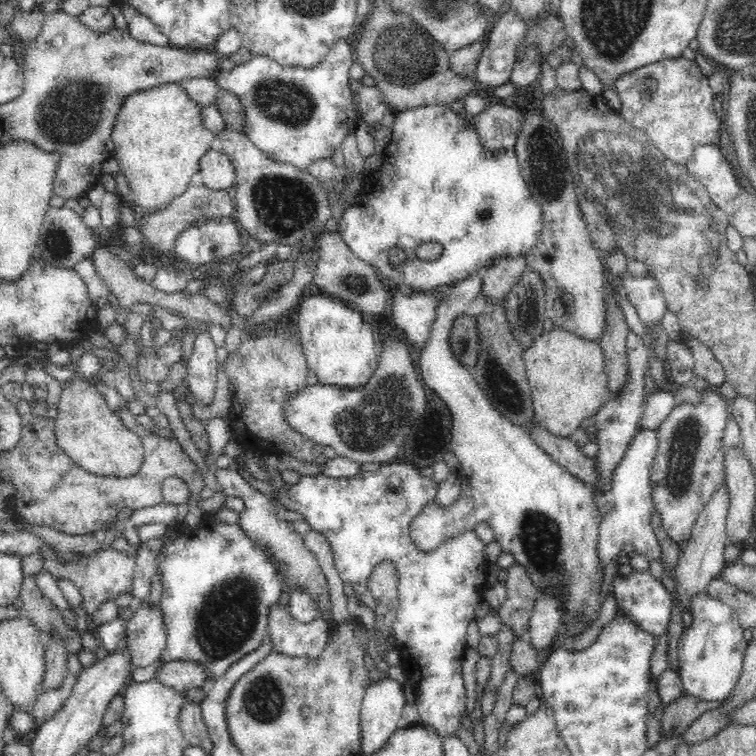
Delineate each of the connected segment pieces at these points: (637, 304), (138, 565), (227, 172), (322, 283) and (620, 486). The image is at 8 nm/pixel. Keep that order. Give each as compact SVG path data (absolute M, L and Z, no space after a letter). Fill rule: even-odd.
M629 270L621 275L619 280L626 292L627 299L639 314L639 319L646 328L652 328L661 323L667 306L656 282L652 276L633 277Z
M138 545L138 553L134 558L134 576L131 590L133 601L129 603L129 607L122 608L122 616L120 616L122 618L126 618L126 616L130 618L133 615L134 610L136 610L146 598L149 598L150 584L152 584L152 578L154 578L154 575L158 570L156 553L148 549L146 545ZM124 610L128 610L130 614L126 614Z
M215 146L202 156L199 164L204 185L212 190L232 190L235 170L227 154Z
M333 229L324 230L316 239L316 248L319 259L314 262L314 278L312 283L319 286L325 294L333 294L349 304L356 311L361 311L368 318L377 321L382 318L386 310L386 302L389 301L389 290L378 280L378 273L353 254L346 241Z
M656 429L637 433L614 472L611 491L615 505L612 512L599 522L597 544L598 563L600 563L601 570L604 570L612 560L618 560L626 542L631 542L636 549L635 553L644 556L649 562L660 563L662 561L662 548L650 525L650 516L655 512L650 489L651 464L658 454L658 437L654 434L655 432Z

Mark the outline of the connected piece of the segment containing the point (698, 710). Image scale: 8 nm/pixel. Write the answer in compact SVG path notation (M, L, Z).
M683 695L676 699L672 704L667 705L661 716L661 730L663 737L682 735L691 724L698 719L704 712L718 708L723 704L722 701L704 702L690 695Z

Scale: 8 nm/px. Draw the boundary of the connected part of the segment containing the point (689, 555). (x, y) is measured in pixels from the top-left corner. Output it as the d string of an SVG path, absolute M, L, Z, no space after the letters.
M722 484L712 498L701 508L700 514L695 518L696 522L691 530L690 538L681 547L678 565L674 578L677 581L677 598L683 610L689 610L689 602L698 592L708 589L709 582L721 576L721 570L727 565L724 561L724 549L727 541L725 529L727 512L729 511L730 493L727 484Z

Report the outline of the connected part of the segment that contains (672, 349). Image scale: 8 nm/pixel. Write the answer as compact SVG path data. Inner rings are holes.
M668 340L666 346L667 374L669 380L675 385L690 385L698 391L706 387L704 380L694 374L694 358L681 342Z

